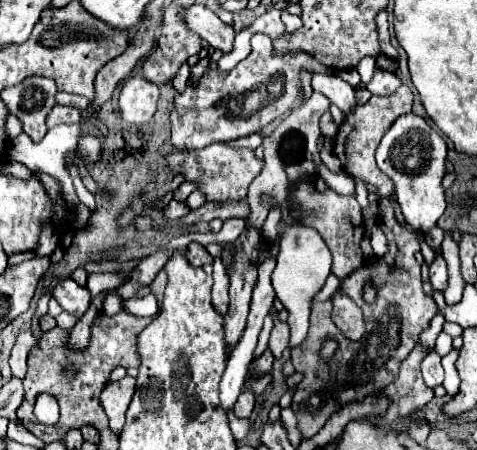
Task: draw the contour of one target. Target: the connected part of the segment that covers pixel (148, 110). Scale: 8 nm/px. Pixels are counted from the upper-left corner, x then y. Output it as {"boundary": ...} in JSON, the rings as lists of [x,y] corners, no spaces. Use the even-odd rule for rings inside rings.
{"boundary":[[[132,76],[120,92],[120,114],[128,124],[146,124],[152,120],[158,104],[160,88],[142,76]]]}

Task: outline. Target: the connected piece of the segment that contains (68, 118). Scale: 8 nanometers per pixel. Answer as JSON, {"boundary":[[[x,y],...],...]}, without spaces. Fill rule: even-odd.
{"boundary":[[[58,104],[52,108],[52,112],[46,118],[48,128],[54,128],[58,124],[76,124],[76,122],[80,122],[80,110],[70,106],[58,106]]]}

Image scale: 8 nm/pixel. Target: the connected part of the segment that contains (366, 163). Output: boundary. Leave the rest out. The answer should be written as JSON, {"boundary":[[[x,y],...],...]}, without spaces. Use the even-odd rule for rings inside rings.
{"boundary":[[[402,84],[392,96],[372,96],[364,106],[358,106],[352,114],[348,114],[342,122],[342,126],[338,128],[338,134],[334,140],[334,152],[342,162],[342,170],[366,184],[372,184],[380,196],[390,196],[390,192],[394,190],[394,184],[378,168],[378,164],[374,160],[374,152],[376,152],[382,136],[386,134],[386,130],[394,124],[394,120],[412,110],[412,100],[414,100],[412,90],[406,84]]]}

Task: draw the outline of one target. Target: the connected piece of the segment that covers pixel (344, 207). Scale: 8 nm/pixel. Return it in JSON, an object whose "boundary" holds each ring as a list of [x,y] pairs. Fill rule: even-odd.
{"boundary":[[[308,178],[292,188],[292,200],[296,206],[300,206],[300,208],[304,208],[304,212],[308,212],[308,216],[302,220],[302,224],[316,226],[316,230],[322,234],[324,242],[328,244],[328,248],[332,252],[332,272],[340,280],[344,280],[344,276],[348,276],[350,272],[354,272],[356,268],[360,268],[364,264],[364,254],[360,250],[360,240],[364,238],[364,224],[362,224],[362,216],[360,216],[360,204],[356,202],[354,196],[348,198],[348,196],[336,194],[334,190],[330,190],[326,186],[326,182],[322,178]]]}

